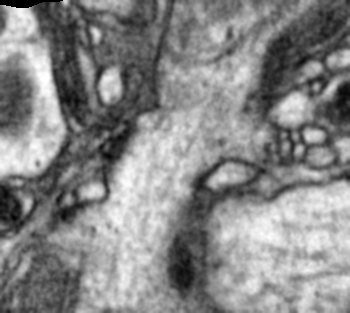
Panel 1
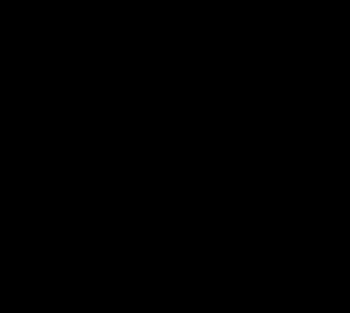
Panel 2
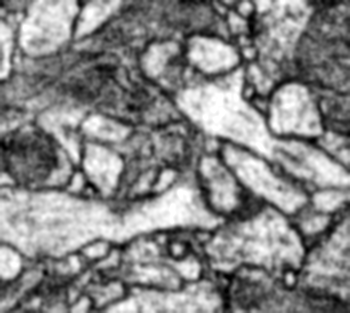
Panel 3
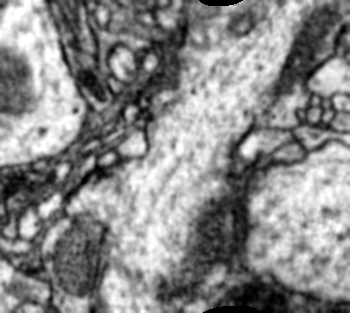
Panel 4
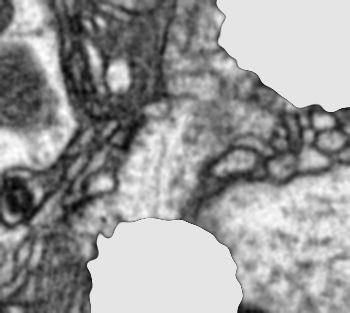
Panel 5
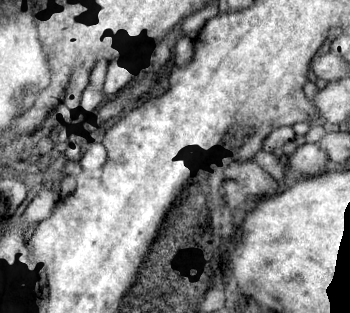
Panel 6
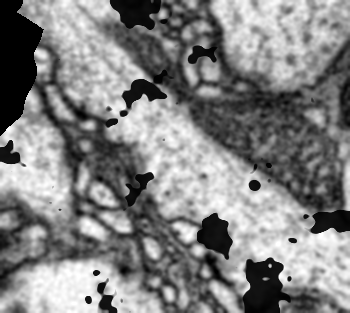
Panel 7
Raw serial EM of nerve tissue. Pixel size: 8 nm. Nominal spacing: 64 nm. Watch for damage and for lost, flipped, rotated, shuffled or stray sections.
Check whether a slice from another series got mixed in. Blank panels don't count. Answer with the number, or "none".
3

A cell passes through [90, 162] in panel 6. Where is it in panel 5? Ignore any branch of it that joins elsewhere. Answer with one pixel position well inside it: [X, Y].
[104, 184]

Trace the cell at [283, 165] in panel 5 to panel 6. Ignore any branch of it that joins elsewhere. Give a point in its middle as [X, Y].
[233, 193]

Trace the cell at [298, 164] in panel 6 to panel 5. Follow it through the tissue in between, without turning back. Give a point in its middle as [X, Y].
[334, 141]

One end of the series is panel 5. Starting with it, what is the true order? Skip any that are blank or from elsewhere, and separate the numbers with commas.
5, 1, 4, 7, 6

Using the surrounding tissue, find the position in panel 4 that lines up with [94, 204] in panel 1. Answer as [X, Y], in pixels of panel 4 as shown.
[133, 163]

